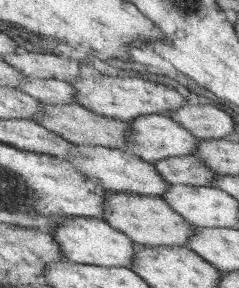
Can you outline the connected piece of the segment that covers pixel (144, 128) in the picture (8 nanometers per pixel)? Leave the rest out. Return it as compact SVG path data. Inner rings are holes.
M153 113L144 117L137 117L129 124L134 128L134 131L130 134L127 150L150 163L169 157L195 155L201 143L201 139L197 135L194 135L169 115Z

